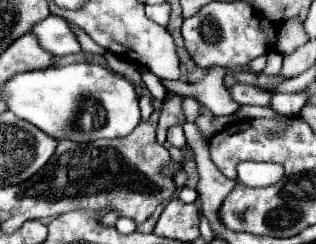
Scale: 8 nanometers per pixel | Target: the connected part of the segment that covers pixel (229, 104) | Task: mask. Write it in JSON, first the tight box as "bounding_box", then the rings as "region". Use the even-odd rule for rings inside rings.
{"bounding_box":[164,66,240,116],"region":[[[216,66],[216,68],[208,68],[206,76],[196,84],[164,80],[164,86],[180,96],[190,96],[194,100],[200,100],[214,116],[228,116],[240,108],[240,104],[234,102],[230,92],[224,88],[223,79],[231,73],[233,73],[232,69]]]}

